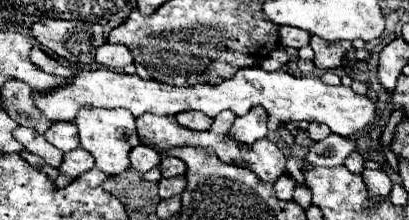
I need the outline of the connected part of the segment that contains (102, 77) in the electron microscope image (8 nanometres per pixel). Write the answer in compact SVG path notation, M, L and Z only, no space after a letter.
M260 66L242 68L236 72L234 78L222 84L194 84L186 88L170 86L156 80L144 80L138 74L124 74L114 70L94 70L94 72L78 72L68 84L48 90L48 92L32 92L32 98L38 110L50 122L74 120L78 108L94 106L94 108L126 108L136 118L144 112L160 114L160 116L174 116L184 110L200 110L214 118L222 110L232 110L238 116L244 116L252 106L264 106L270 114L268 128L276 130L280 122L324 122L330 126L334 134L352 136L360 130L368 128L376 120L376 106L374 100L366 94L356 94L352 88L346 86L326 86L316 76L292 76L288 72L276 70L266 72Z

